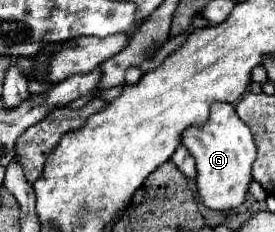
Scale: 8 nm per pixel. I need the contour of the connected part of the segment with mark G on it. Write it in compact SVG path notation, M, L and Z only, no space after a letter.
M213 102L211 116L201 128L187 128L183 146L191 150L197 166L197 192L201 202L211 210L233 210L247 200L251 176L251 164L257 158L257 148L249 126L237 116L235 108L227 102Z

